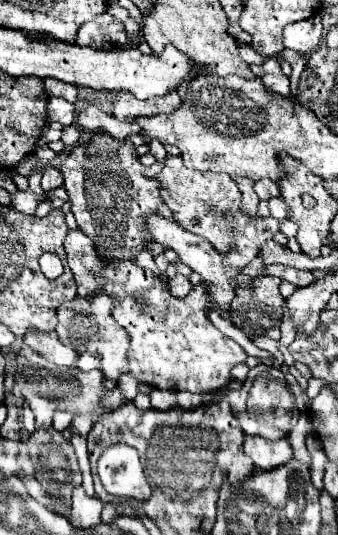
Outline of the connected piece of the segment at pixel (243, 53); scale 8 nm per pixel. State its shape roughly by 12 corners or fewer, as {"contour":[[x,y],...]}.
{"contour":[[240,45],[240,57],[248,65],[262,63],[260,57],[250,45]]}

